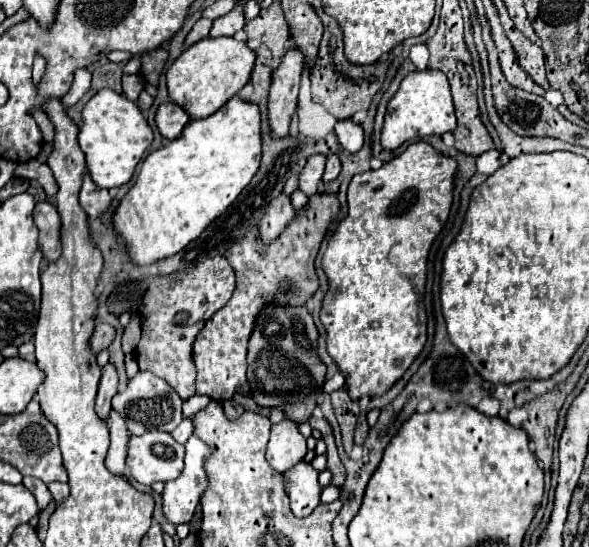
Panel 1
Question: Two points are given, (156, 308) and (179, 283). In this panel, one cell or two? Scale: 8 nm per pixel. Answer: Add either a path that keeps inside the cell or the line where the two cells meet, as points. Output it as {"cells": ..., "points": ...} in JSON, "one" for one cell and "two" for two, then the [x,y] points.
{"cells":"one","points":[[172,300]]}

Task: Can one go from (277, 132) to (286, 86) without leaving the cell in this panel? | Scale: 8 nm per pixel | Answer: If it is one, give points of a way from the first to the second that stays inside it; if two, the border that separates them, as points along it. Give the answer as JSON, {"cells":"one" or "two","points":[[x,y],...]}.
{"cells":"one","points":[[278,109]]}

